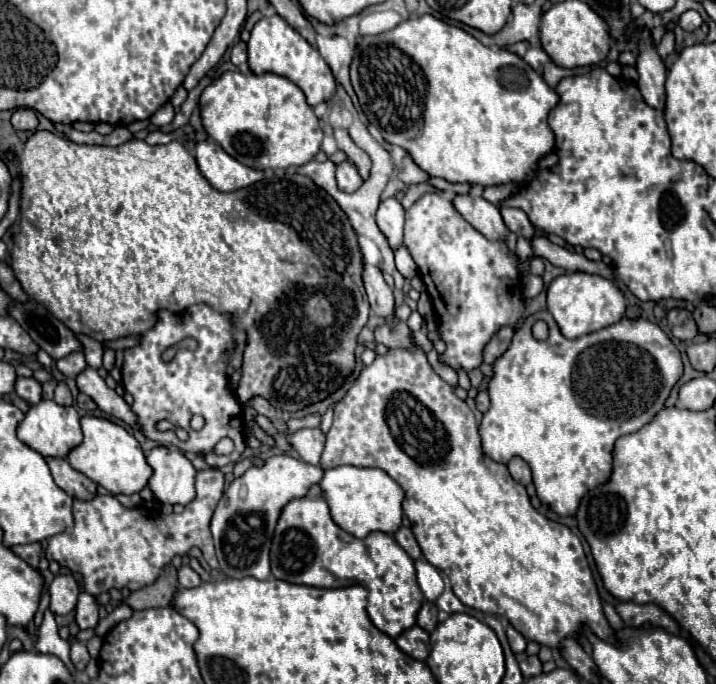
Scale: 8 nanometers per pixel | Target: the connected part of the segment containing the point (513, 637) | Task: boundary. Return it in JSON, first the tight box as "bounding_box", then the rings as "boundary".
{"bounding_box":[507,626,527,654],"boundary":[[[507,626],[507,640],[509,640],[509,646],[511,650],[517,654],[517,652],[525,652],[525,646],[527,646],[527,640],[523,638],[521,632],[517,632],[513,626]]]}

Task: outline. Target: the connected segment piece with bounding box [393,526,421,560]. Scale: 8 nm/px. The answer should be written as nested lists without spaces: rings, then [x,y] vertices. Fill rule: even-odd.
[[[401,526],[393,536],[395,536],[395,540],[399,542],[399,546],[401,546],[413,560],[417,560],[417,558],[421,556],[421,550],[419,550],[419,546],[417,546],[417,542],[415,542],[415,536],[413,536],[411,528]]]

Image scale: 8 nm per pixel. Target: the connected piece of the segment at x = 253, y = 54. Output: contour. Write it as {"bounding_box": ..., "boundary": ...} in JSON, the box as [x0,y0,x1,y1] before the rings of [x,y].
{"bounding_box":[247,14,335,106],"boundary":[[[279,14],[261,18],[253,26],[251,38],[247,42],[247,50],[249,50],[249,68],[255,74],[263,74],[263,70],[267,70],[289,78],[293,84],[297,84],[303,90],[309,106],[317,106],[319,102],[329,100],[335,94],[333,74],[325,64],[325,60],[321,58],[321,54],[299,32],[295,32]]]}

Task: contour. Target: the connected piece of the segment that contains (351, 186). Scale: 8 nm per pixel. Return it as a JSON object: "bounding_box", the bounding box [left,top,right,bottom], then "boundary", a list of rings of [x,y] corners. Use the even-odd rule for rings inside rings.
{"bounding_box":[337,160,363,192],"boundary":[[[349,160],[341,162],[337,166],[337,184],[339,184],[339,190],[343,190],[343,192],[355,192],[363,184],[363,178],[361,178],[357,166],[351,164]]]}

